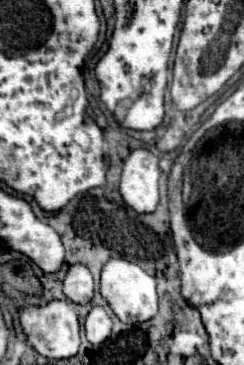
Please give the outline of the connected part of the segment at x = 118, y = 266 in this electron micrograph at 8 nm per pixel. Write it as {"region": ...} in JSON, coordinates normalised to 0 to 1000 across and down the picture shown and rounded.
{"region":[[[447,712],[414,745],[414,811],[447,827],[471,866],[512,888],[578,888],[643,860],[643,773],[553,718]]]}

